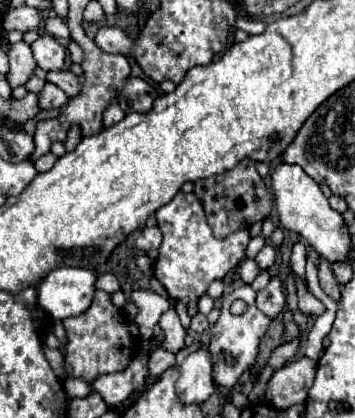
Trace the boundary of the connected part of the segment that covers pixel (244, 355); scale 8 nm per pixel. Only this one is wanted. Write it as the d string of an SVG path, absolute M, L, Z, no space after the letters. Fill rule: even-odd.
M241 286L237 290L233 290L221 306L221 316L217 320L217 324L211 330L211 342L209 342L209 350L211 350L211 360L213 360L213 380L217 386L231 390L233 386L237 386L239 376L243 374L243 370L251 364L255 364L257 360L257 352L259 352L259 342L261 338L267 334L267 328L271 324L271 318L265 316L261 310L255 308L255 292L251 290L251 286ZM233 300L245 300L249 304L249 310L241 316L233 316L229 312L229 306Z

